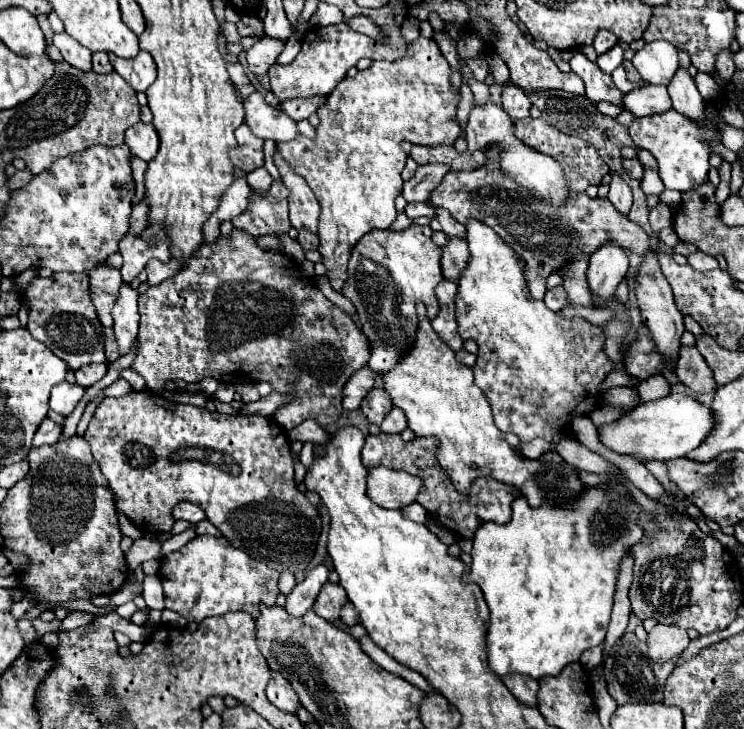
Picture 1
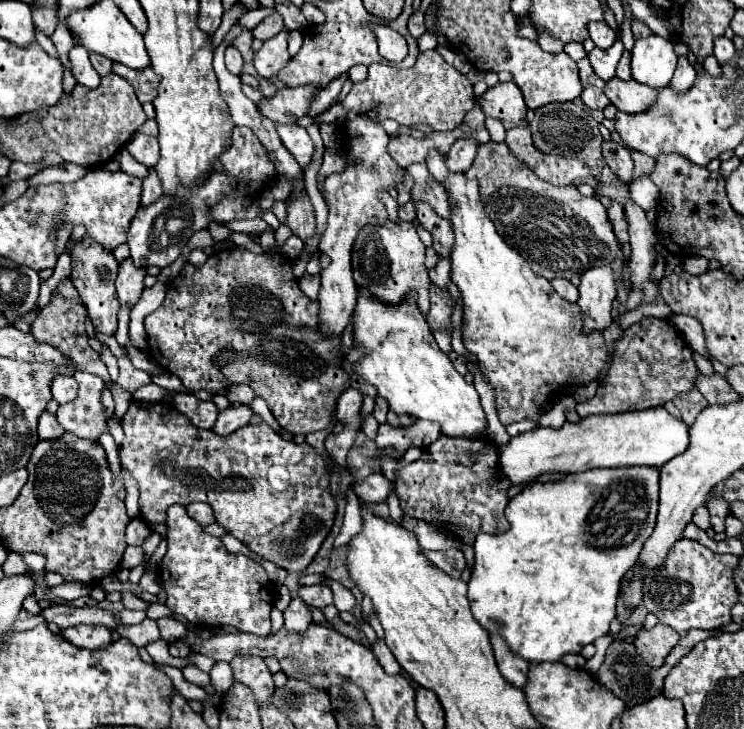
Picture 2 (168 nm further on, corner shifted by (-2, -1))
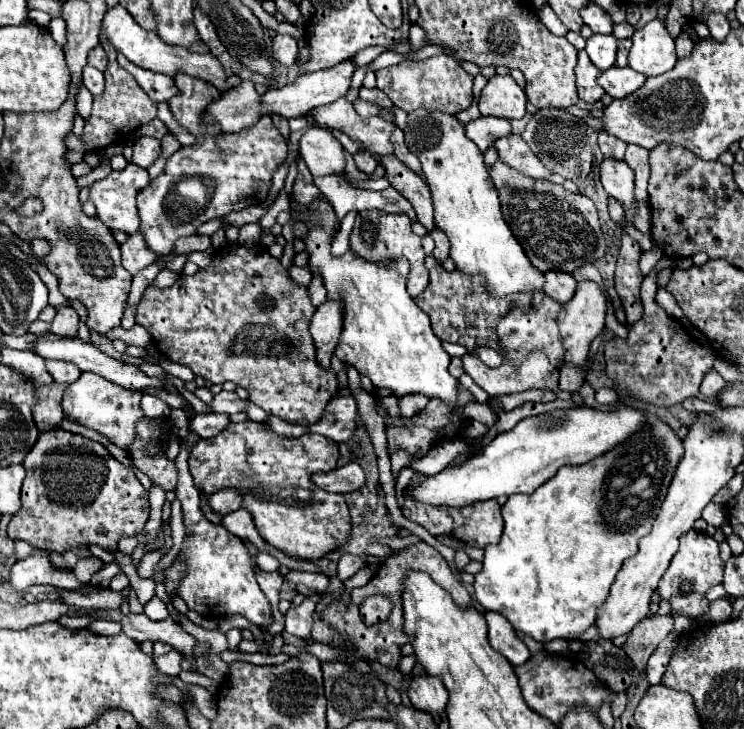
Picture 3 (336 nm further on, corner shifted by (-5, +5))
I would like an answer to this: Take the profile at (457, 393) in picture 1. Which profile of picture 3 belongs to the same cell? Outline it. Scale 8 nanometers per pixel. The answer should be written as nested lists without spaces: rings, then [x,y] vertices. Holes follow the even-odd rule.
[[[326,199],[318,201],[314,205],[314,217],[310,221],[304,221],[310,225],[310,233],[304,237],[306,251],[310,253],[310,265],[308,269],[312,273],[320,273],[324,277],[324,285],[328,289],[330,299],[342,299],[344,301],[344,329],[338,341],[338,347],[334,355],[352,367],[358,369],[360,375],[366,375],[376,389],[390,389],[396,397],[408,395],[408,393],[422,393],[426,397],[436,397],[444,403],[454,405],[458,399],[460,383],[456,377],[448,373],[450,355],[442,349],[442,343],[430,329],[428,315],[414,303],[414,299],[406,291],[406,279],[408,279],[408,265],[406,261],[394,261],[394,265],[374,265],[368,261],[362,261],[362,257],[354,257],[354,253],[344,253],[342,257],[332,257],[330,253],[330,241],[336,231],[336,215],[332,207],[326,203]]]

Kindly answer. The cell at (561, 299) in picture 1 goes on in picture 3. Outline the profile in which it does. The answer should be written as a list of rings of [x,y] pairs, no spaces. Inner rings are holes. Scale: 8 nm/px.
[[[562,271],[546,273],[544,293],[554,297],[556,301],[562,301],[562,303],[570,301],[574,291],[576,291],[576,279],[570,273],[562,273]]]

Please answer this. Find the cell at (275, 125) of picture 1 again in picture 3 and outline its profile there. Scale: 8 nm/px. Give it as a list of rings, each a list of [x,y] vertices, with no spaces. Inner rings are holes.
[[[310,127],[298,143],[300,157],[306,161],[310,173],[314,177],[318,175],[330,175],[344,169],[344,153],[340,141],[336,141],[326,129]]]

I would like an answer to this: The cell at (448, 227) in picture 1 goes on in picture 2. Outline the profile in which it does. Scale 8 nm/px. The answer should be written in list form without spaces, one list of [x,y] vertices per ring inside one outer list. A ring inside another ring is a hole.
[[[413,163],[407,167],[407,173],[413,177],[413,189],[411,189],[411,199],[413,201],[427,201],[441,217],[449,217],[449,203],[447,203],[447,193],[437,181],[431,181],[429,171],[425,163]]]

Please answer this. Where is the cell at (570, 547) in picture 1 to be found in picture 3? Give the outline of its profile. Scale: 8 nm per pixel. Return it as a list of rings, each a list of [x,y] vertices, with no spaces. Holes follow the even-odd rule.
[[[648,411],[644,413],[650,417],[652,429],[634,437],[634,441],[626,441],[626,445],[612,449],[606,457],[596,457],[586,465],[558,469],[552,479],[530,495],[510,495],[502,507],[502,539],[496,545],[486,545],[484,569],[474,577],[476,601],[486,611],[504,615],[516,631],[530,635],[540,643],[578,637],[596,623],[598,609],[604,605],[624,559],[634,557],[638,553],[640,537],[650,533],[678,465],[678,457],[682,457],[682,441],[672,427]]]

